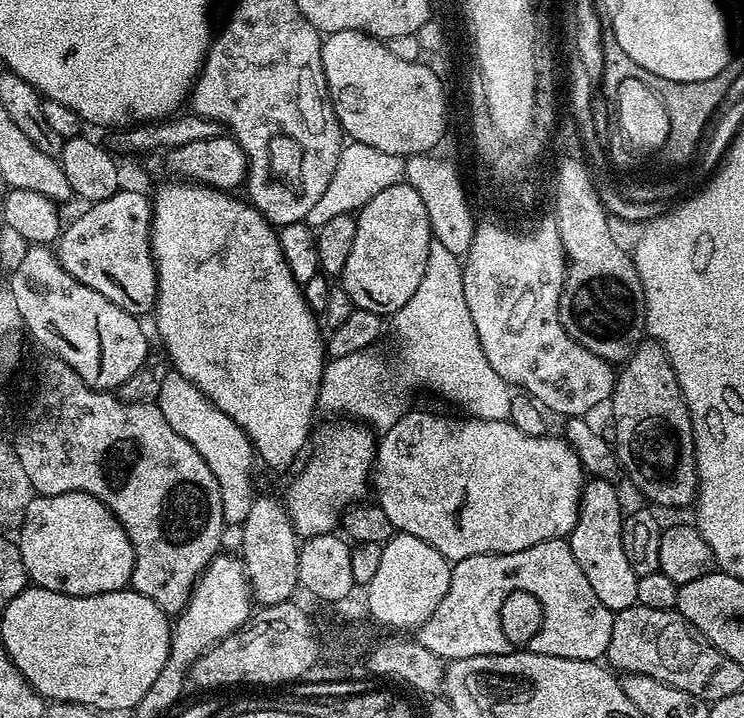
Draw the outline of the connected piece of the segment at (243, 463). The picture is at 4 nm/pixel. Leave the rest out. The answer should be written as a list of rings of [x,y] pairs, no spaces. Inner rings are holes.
[[[175,370],[168,372],[160,379],[156,403],[165,415],[166,422],[198,450],[214,478],[218,479],[225,523],[230,526],[243,525],[249,516],[254,494],[249,481],[252,460],[254,461],[252,441],[228,414],[222,414],[188,379],[182,378]]]

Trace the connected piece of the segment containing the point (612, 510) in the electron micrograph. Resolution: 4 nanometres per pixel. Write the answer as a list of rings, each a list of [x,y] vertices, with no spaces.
[[[595,478],[585,483],[580,495],[580,513],[572,535],[567,537],[574,559],[582,566],[582,574],[586,574],[594,594],[598,594],[598,602],[614,614],[636,603],[637,578],[634,570],[630,570],[626,550],[622,550],[622,522],[626,512],[620,509],[616,486],[613,481]]]

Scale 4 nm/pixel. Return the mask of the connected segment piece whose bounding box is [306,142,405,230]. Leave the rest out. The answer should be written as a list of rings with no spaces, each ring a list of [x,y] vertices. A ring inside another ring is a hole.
[[[345,143],[340,149],[338,166],[334,166],[334,178],[330,178],[330,186],[326,186],[322,198],[311,208],[306,223],[315,230],[330,222],[330,218],[338,218],[338,214],[359,213],[374,194],[382,194],[382,190],[390,190],[390,186],[404,180],[404,161],[405,157],[374,150],[374,146]]]

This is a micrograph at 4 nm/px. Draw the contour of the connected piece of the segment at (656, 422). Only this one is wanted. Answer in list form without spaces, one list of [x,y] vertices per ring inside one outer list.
[[[645,338],[641,340],[639,346],[634,350],[634,354],[628,360],[625,360],[619,369],[616,377],[616,385],[610,397],[610,405],[612,404],[612,420],[616,423],[616,440],[614,436],[614,447],[616,449],[616,459],[620,462],[620,467],[632,479],[632,484],[645,496],[649,505],[660,508],[684,508],[693,503],[696,499],[696,490],[698,481],[696,478],[696,451],[694,450],[694,434],[692,433],[692,419],[688,413],[688,407],[684,401],[682,390],[678,386],[678,378],[674,374],[674,366],[670,366],[670,358],[666,354],[666,350],[657,340]]]

